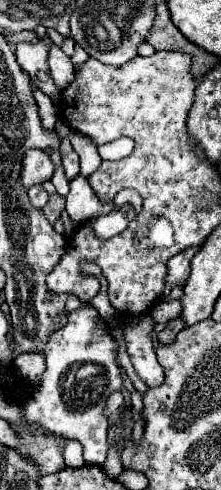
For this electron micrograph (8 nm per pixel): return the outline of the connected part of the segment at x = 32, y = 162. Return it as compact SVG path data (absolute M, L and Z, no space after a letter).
M30 149L24 155L22 161L22 175L20 175L20 183L28 189L30 185L36 183L44 183L50 181L54 175L54 163L50 159L50 155L42 149Z

